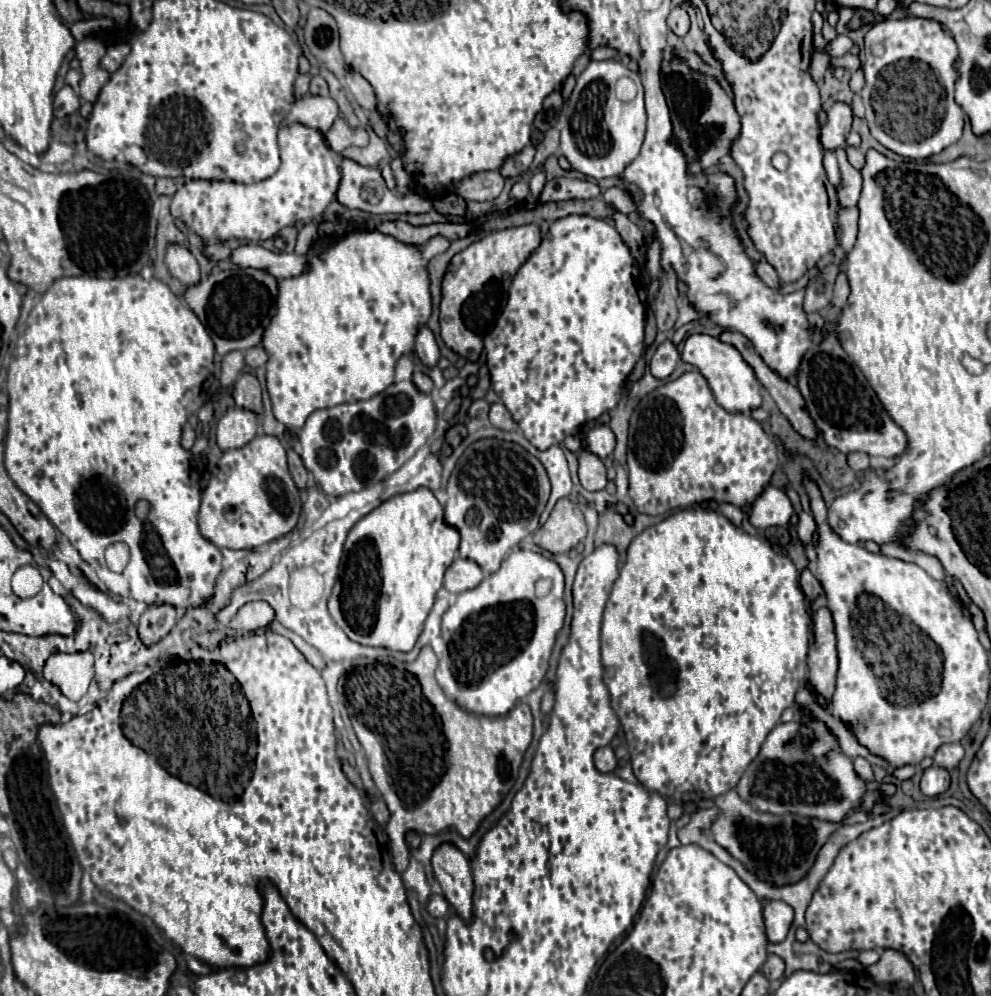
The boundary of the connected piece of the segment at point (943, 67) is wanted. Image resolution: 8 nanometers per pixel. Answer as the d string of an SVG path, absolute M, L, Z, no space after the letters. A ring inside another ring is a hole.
M901 18L901 20L883 20L877 22L865 36L865 88L861 98L865 104L865 120L871 134L889 150L911 160L923 160L933 154L939 154L949 144L955 144L961 138L965 112L955 102L955 80L957 70L953 68L957 60L957 44L943 30L937 20L929 18ZM873 46L881 46L881 54L873 54Z

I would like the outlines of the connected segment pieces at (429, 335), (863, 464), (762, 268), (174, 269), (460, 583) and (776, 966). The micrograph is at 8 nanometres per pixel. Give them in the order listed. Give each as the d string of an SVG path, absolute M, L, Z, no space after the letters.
M421 326L419 328L419 334L417 334L417 340L415 340L415 352L419 356L419 360L433 368L437 366L441 354L439 354L439 348L437 348L437 342L435 342L435 336L433 332L427 328L427 326Z
M853 452L847 456L847 462L853 470L867 470L869 468L869 456L863 452Z
M759 260L755 264L755 274L769 286L769 288L777 288L779 286L779 278L777 278L777 272L771 264L767 264L765 260Z
M169 246L167 248L167 268L173 278L177 278L183 286L195 286L201 280L201 270L195 256L185 246Z
M455 558L453 564L445 572L443 588L453 594L459 594L469 588L475 588L481 580L483 580L483 572L477 564L473 564L473 560Z
M773 954L767 958L767 962L761 968L761 972L765 974L767 980L779 980L783 976L783 970L785 970L785 962Z

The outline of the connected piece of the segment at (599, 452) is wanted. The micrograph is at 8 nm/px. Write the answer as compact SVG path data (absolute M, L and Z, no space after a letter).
M595 426L583 434L583 448L605 460L615 448L615 436L609 426Z

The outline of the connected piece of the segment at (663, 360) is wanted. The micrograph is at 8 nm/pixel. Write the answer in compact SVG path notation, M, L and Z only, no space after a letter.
M665 340L663 344L659 344L659 348L655 350L651 362L649 362L649 368L651 368L651 374L659 380L665 380L677 366L679 362L679 352L675 348L675 344L671 340Z

